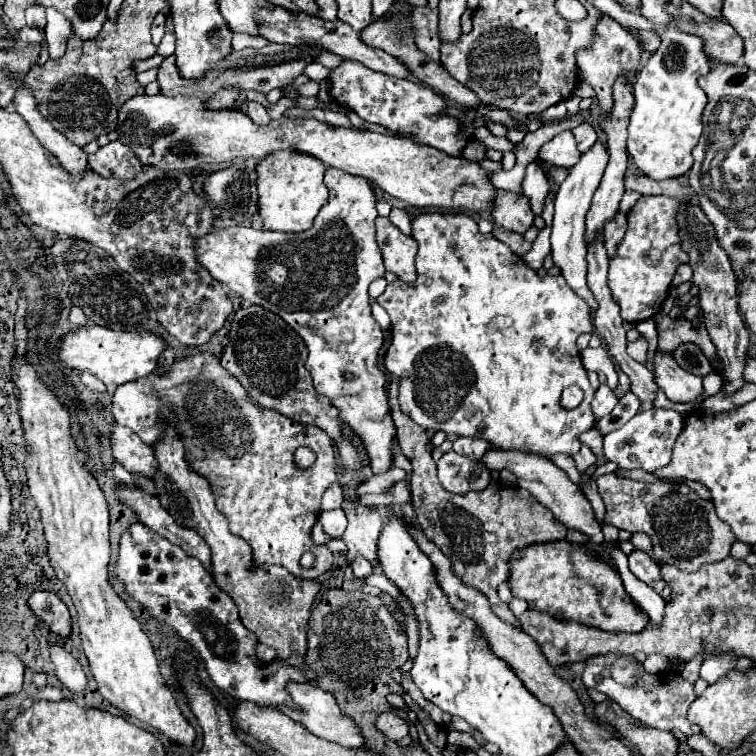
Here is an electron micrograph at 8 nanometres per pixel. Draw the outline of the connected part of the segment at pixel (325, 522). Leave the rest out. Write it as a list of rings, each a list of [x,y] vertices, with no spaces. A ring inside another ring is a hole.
[[[334,508],[334,510],[324,510],[320,512],[320,524],[324,526],[324,532],[330,536],[330,538],[340,538],[346,530],[346,514],[342,508]]]

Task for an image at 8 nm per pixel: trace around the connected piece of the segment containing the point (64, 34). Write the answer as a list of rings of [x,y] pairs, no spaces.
[[[46,8],[46,42],[50,50],[50,58],[60,58],[66,52],[66,42],[72,36],[72,24],[66,16],[62,16],[56,8]]]

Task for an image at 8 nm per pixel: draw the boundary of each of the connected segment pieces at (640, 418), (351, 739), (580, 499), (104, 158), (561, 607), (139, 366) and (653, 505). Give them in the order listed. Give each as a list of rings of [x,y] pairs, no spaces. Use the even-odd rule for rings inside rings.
[[[650,408],[646,412],[638,412],[622,428],[604,436],[604,456],[616,462],[624,470],[642,468],[646,472],[654,472],[670,462],[672,446],[674,446],[674,440],[678,438],[678,432],[682,430],[682,424],[684,424],[684,418],[674,410]]]
[[[292,684],[290,686],[290,696],[294,700],[294,704],[300,708],[300,710],[290,710],[290,708],[282,708],[282,712],[286,716],[290,716],[292,720],[304,724],[312,734],[324,738],[324,740],[330,740],[330,742],[336,742],[344,748],[364,748],[366,740],[358,728],[358,724],[346,716],[344,710],[338,708],[338,702],[336,698],[330,694],[330,692],[324,692],[322,688],[314,686],[314,684]]]
[[[492,448],[490,452],[486,452],[482,462],[490,470],[508,468],[510,472],[516,474],[518,486],[528,490],[542,506],[546,506],[550,512],[554,512],[554,516],[558,516],[558,520],[562,520],[562,524],[566,524],[566,528],[574,528],[574,530],[580,530],[580,532],[588,534],[594,544],[602,544],[604,542],[604,534],[600,530],[600,524],[598,524],[598,520],[594,516],[594,510],[592,510],[588,498],[582,494],[580,486],[576,486],[568,478],[568,474],[564,470],[560,470],[558,466],[554,466],[550,460],[546,460],[546,458],[538,456],[538,454],[526,454],[526,452],[516,452],[516,450],[508,452],[508,450]]]
[[[110,142],[108,146],[102,146],[96,154],[88,156],[90,170],[98,172],[100,176],[112,178],[112,176],[136,176],[142,172],[142,162],[134,152],[124,146],[122,142]]]
[[[568,540],[532,544],[516,552],[510,570],[512,596],[524,598],[530,608],[554,614],[558,620],[576,620],[606,632],[642,632],[648,624],[648,614],[626,594],[618,570]]]
[[[86,326],[62,338],[58,356],[70,368],[78,372],[88,370],[98,376],[108,390],[114,390],[120,384],[152,374],[158,368],[158,358],[164,348],[164,340],[154,332],[116,332],[104,326]]]
[[[604,474],[598,476],[598,488],[606,506],[604,522],[620,530],[648,534],[654,554],[662,564],[696,572],[702,564],[720,562],[730,556],[730,546],[736,540],[730,526],[716,516],[712,500],[702,500],[690,486],[668,480],[634,482],[618,474]]]

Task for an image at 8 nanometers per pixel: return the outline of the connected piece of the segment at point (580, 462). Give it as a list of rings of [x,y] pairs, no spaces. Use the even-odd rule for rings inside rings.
[[[582,446],[582,450],[574,456],[574,462],[576,462],[578,472],[580,472],[580,474],[584,474],[584,472],[586,472],[586,468],[588,468],[590,464],[594,464],[594,462],[596,462],[596,456],[594,456],[594,452],[592,452],[588,446]]]

